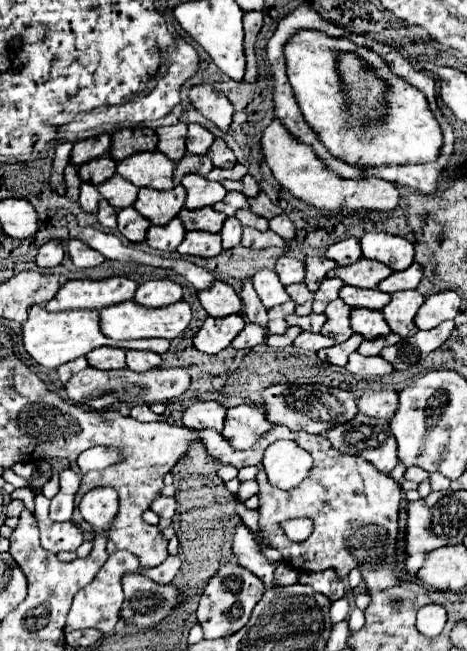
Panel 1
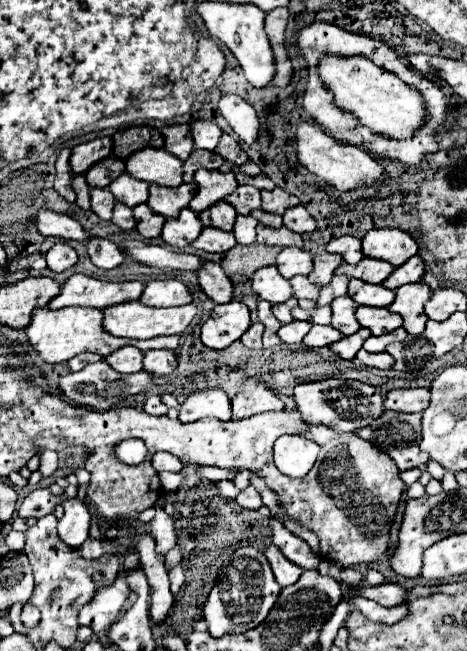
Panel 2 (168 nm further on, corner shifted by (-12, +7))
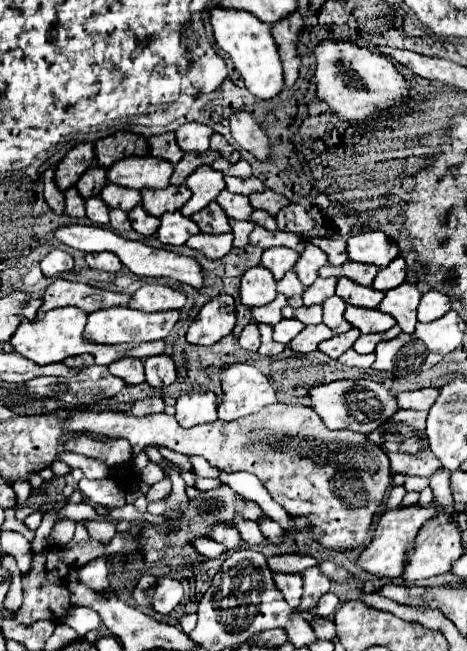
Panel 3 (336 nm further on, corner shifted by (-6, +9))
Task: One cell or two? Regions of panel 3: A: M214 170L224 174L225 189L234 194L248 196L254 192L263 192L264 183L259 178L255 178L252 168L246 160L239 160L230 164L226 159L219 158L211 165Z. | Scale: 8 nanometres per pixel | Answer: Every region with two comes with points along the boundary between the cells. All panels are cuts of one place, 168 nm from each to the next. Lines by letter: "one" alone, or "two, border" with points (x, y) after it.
A: two, border (225, 175), (243, 178), (252, 176)

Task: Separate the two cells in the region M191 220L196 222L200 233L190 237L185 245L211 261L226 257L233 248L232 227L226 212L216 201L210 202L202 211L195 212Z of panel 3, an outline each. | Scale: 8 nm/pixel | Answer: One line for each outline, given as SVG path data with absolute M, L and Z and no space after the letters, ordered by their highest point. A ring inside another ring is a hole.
M216 201L210 202L202 211L195 212L191 220L196 222L200 232L204 234L225 234L232 230L226 212Z
M200 232L186 241L186 246L191 250L197 250L203 257L211 261L217 261L226 257L233 248L233 234L204 234Z

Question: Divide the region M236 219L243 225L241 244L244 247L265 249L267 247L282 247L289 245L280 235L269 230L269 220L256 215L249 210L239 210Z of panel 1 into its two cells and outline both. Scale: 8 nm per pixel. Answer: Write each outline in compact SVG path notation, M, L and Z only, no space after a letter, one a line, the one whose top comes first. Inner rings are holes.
M239 210L236 212L235 216L243 227L253 227L253 229L262 232L269 231L269 220L252 213L252 211Z
M243 227L242 234L242 246L255 248L255 249L265 249L267 247L282 247L289 245L285 239L282 239L280 235L274 233L274 231L258 231L253 229L253 227Z

